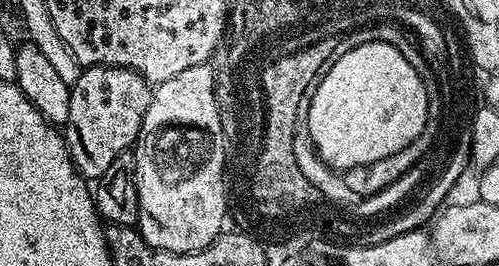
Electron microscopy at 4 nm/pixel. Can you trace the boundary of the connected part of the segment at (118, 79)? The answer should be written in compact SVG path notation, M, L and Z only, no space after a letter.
M94 66L84 68L78 82L70 86L70 118L68 124L76 131L84 148L71 149L77 172L89 182L99 180L110 162L129 151L140 134L142 118L152 101L153 85L129 68Z

